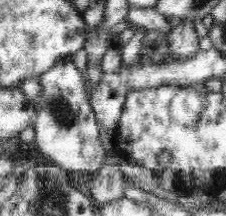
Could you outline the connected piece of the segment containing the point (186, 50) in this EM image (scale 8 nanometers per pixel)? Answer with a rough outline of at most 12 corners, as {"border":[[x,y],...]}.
{"border":[[193,20],[173,27],[166,36],[172,58],[193,58],[199,36]]}

